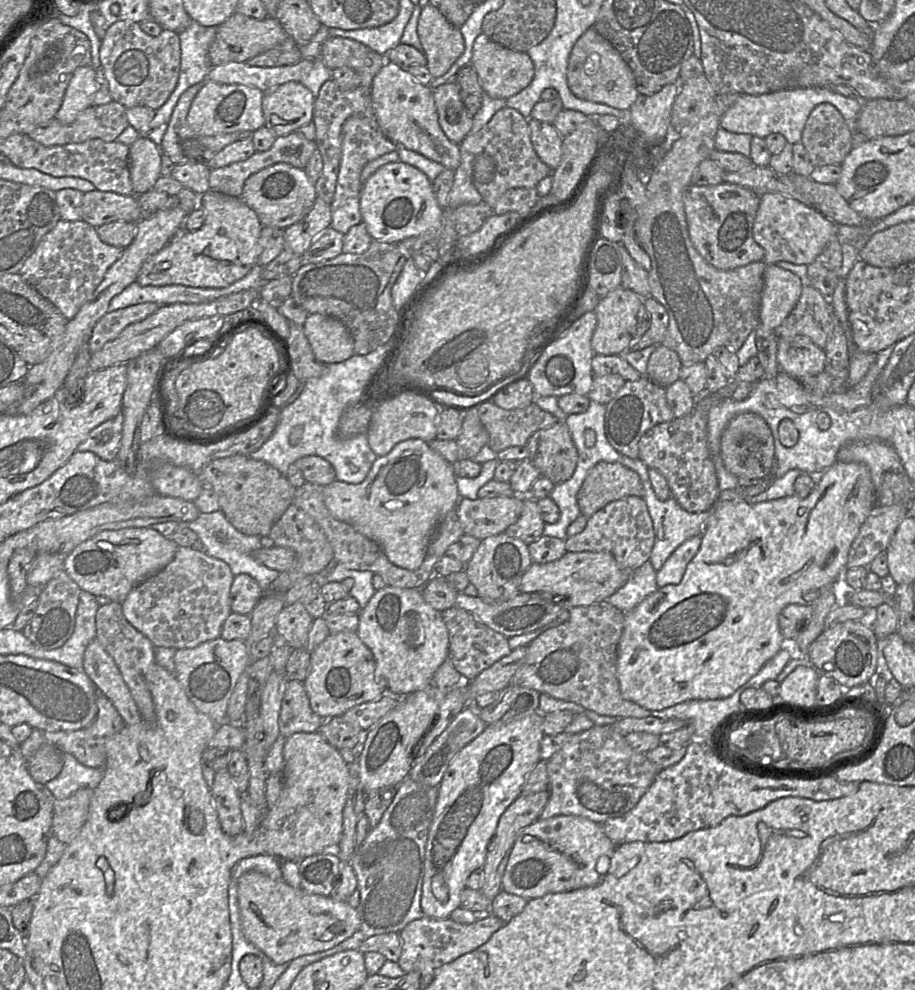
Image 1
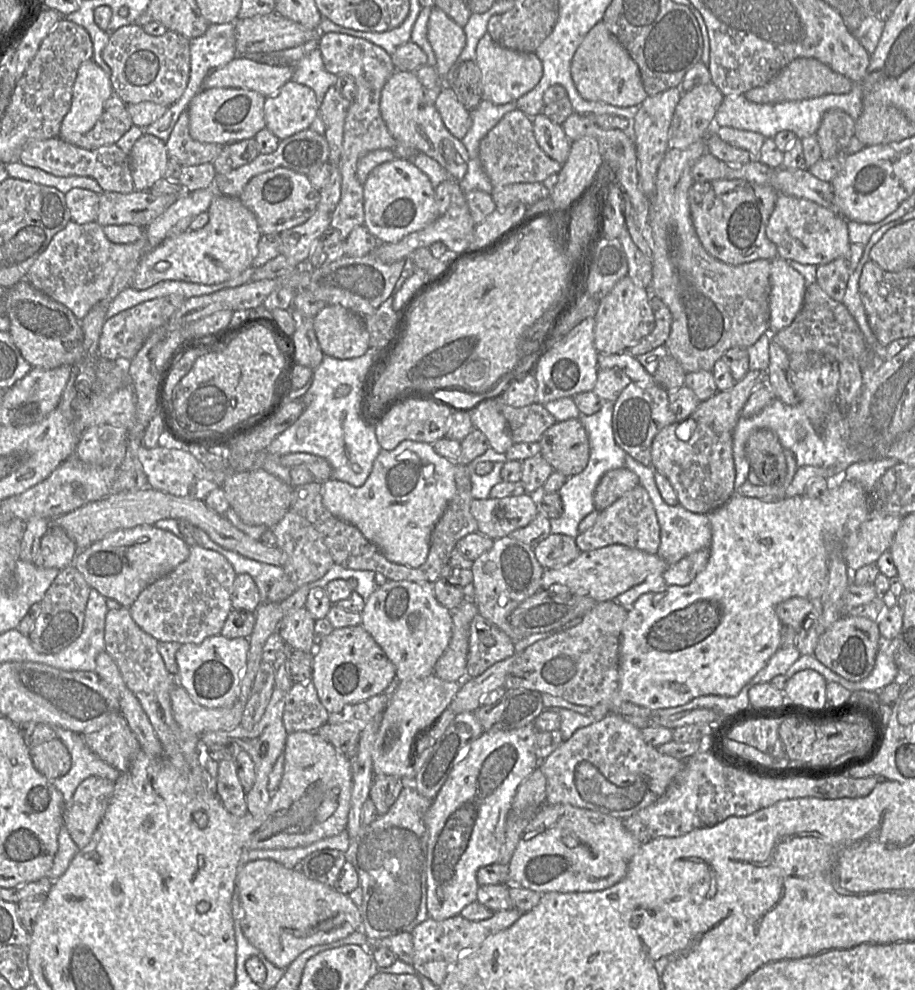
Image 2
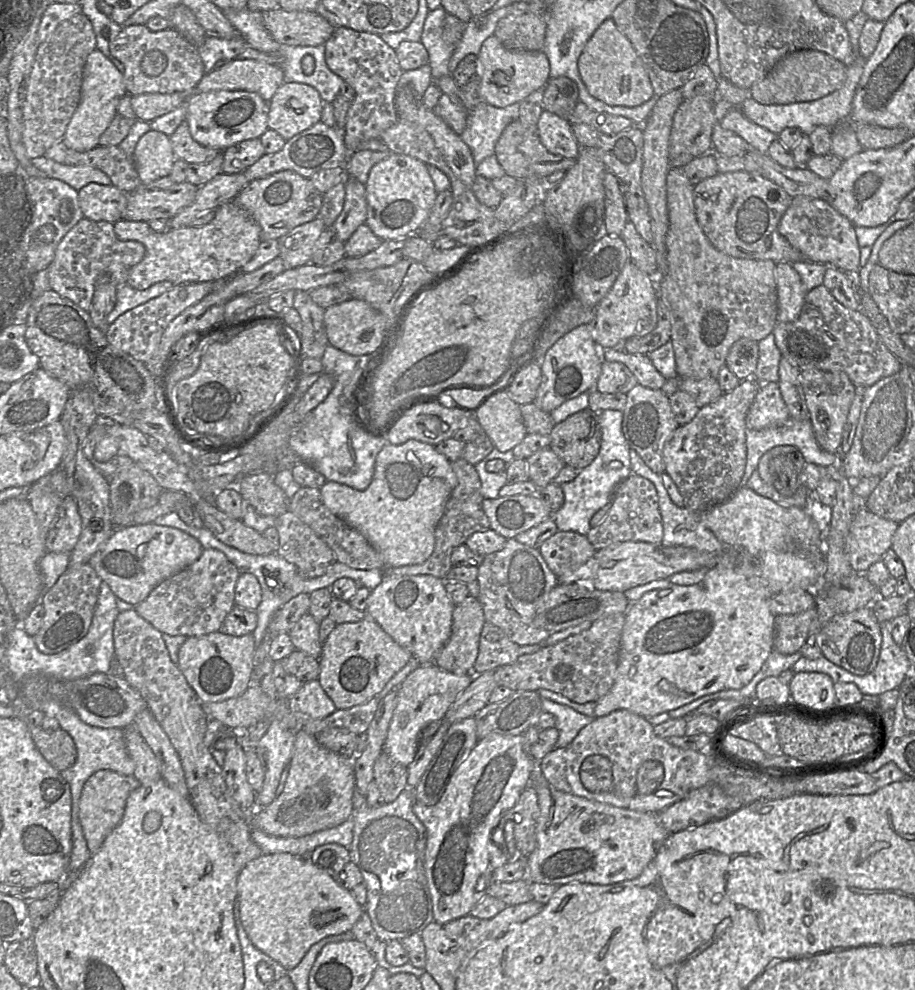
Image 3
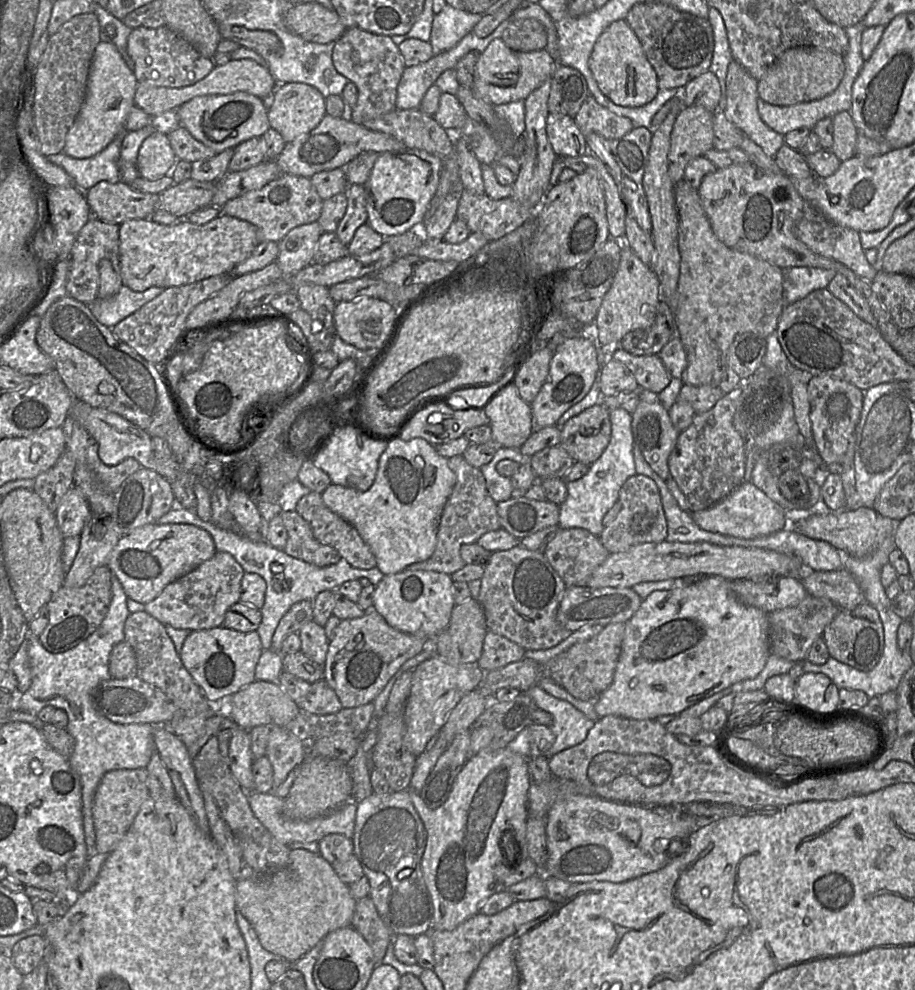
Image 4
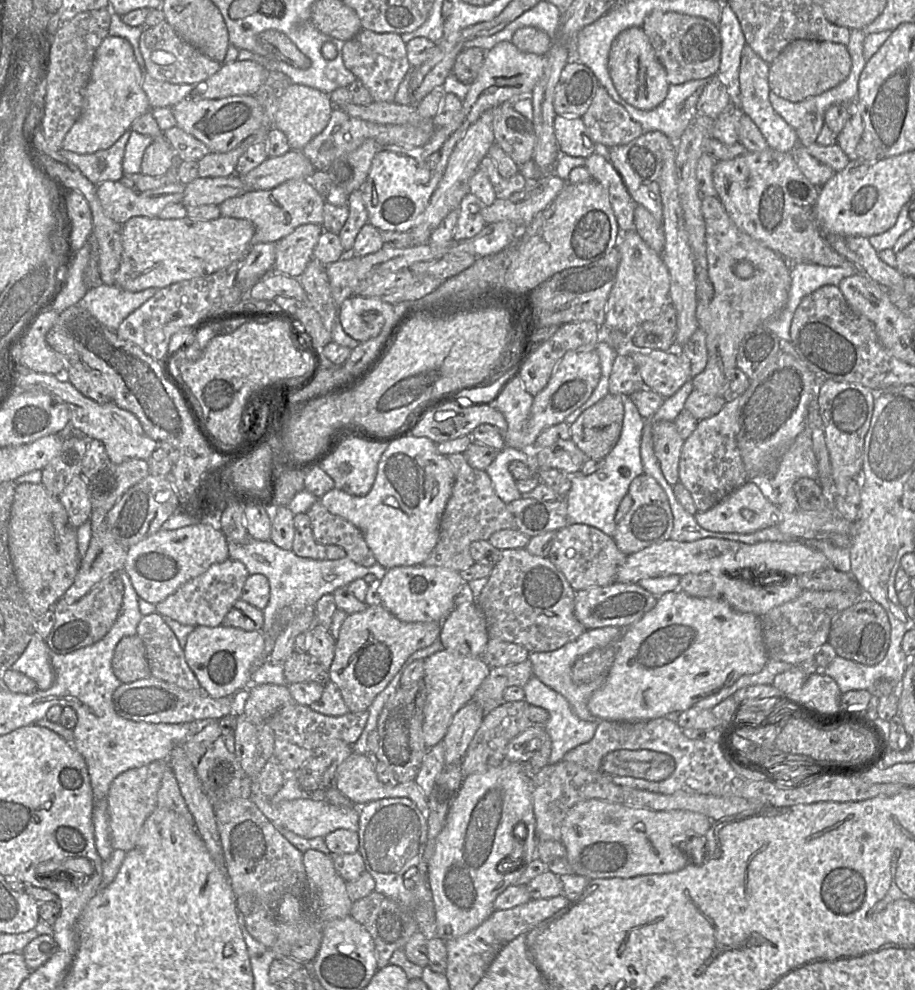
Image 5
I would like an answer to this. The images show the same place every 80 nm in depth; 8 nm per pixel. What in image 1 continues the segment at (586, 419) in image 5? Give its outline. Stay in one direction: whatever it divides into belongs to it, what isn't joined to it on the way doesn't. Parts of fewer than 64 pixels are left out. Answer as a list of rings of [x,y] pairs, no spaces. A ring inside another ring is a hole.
[[[558,421],[549,428],[536,431],[528,439],[526,447],[530,463],[555,485],[573,475],[578,452],[564,422]]]

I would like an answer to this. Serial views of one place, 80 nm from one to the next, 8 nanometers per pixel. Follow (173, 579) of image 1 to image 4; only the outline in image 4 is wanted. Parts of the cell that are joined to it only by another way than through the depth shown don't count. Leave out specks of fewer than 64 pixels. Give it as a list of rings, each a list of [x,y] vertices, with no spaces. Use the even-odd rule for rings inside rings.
[[[217,551],[209,560],[186,575],[168,584],[144,611],[165,626],[190,631],[222,626],[227,610],[240,599],[241,581],[246,572],[236,559],[224,551]]]

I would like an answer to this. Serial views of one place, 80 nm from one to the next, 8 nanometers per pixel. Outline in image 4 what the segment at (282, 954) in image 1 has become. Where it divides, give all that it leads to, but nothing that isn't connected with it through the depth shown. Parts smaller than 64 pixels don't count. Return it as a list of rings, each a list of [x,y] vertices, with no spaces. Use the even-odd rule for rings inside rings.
[[[293,849],[289,858],[292,875],[279,873],[269,883],[259,883],[249,879],[236,882],[235,905],[249,922],[262,947],[293,964],[305,956],[328,933],[351,925],[357,899],[352,895],[349,886],[340,880],[334,867],[319,853]]]

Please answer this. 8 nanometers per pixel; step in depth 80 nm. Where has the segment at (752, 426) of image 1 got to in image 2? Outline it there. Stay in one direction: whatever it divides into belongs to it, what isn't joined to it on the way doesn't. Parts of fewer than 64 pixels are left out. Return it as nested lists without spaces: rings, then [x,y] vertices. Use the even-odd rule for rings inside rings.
[[[767,428],[753,431],[745,445],[751,470],[766,485],[776,485],[787,476],[784,449],[775,433]]]

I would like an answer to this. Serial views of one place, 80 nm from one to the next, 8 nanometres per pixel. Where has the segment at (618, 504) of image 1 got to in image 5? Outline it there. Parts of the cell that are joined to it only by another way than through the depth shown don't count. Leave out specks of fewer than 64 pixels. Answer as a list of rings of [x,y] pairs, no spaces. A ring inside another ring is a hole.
[[[643,473],[635,477],[629,486],[628,495],[632,498],[632,506],[616,524],[612,536],[619,550],[627,556],[670,539],[674,523],[668,497],[651,476]]]

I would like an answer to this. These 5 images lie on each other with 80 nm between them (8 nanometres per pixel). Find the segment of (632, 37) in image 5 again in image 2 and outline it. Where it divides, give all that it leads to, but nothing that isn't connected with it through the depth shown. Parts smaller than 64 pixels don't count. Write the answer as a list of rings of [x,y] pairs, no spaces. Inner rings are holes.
[[[601,21],[585,36],[571,62],[571,77],[582,98],[616,107],[639,106],[647,97],[637,63]]]

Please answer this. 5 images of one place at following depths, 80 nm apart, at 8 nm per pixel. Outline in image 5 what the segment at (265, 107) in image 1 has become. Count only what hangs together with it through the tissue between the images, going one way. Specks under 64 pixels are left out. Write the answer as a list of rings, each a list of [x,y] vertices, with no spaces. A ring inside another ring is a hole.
[[[292,83],[279,100],[274,127],[285,134],[291,150],[302,150],[326,127],[333,109],[329,94],[309,86]]]

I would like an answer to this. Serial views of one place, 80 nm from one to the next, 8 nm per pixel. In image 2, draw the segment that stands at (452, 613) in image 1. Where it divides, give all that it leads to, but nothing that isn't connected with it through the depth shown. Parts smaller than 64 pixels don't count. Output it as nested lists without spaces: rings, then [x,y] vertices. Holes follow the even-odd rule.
[[[477,614],[470,625],[467,678],[476,678],[497,662],[515,655],[514,642],[497,626]]]

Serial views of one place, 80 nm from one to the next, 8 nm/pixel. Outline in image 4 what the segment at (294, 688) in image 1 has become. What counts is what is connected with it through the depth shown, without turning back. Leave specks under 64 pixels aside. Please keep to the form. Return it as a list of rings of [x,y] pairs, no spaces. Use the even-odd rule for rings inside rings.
[[[323,679],[311,684],[309,693],[295,702],[299,710],[316,715],[328,715],[343,709],[335,691]]]

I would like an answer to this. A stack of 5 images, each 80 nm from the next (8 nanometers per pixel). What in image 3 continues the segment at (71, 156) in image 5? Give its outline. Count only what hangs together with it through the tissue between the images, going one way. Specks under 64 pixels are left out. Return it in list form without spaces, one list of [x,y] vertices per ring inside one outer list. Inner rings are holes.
[[[44,156],[31,159],[31,163],[37,169],[43,171],[43,177],[63,181],[77,191],[89,183],[111,184],[111,180],[107,174],[91,166],[69,166],[60,164]]]

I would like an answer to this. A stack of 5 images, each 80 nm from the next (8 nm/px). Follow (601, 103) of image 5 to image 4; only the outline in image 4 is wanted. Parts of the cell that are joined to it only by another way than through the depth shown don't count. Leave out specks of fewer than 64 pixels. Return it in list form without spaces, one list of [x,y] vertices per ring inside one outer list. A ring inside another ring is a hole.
[[[588,95],[588,97],[584,100],[573,119],[584,135],[595,133],[607,139],[621,138],[635,127],[634,123],[629,118],[618,116],[611,112],[607,108],[598,104],[591,95]]]

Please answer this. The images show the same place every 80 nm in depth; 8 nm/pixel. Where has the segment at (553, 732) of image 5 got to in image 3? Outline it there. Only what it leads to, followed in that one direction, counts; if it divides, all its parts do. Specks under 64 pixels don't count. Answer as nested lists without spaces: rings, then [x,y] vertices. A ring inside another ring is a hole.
[[[542,699],[542,709],[556,718],[555,727],[559,733],[555,748],[569,745],[579,731],[593,722],[594,717],[585,716],[574,709],[548,699]]]

